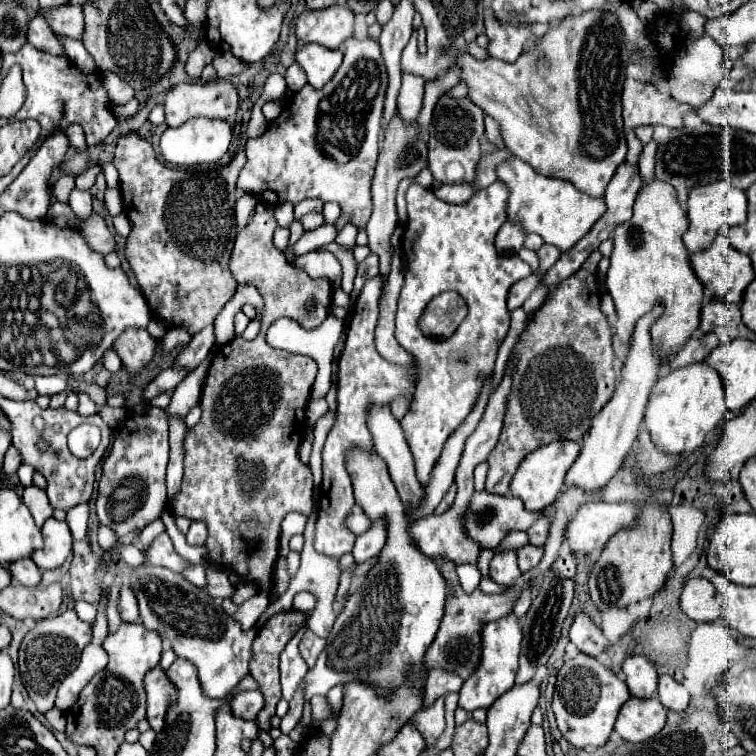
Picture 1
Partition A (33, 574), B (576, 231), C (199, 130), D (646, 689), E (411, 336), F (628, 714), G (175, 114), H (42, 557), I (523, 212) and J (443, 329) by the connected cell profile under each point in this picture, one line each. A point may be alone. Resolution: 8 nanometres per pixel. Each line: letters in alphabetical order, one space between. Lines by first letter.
A
B I
C
D
E
F
G
H
J

